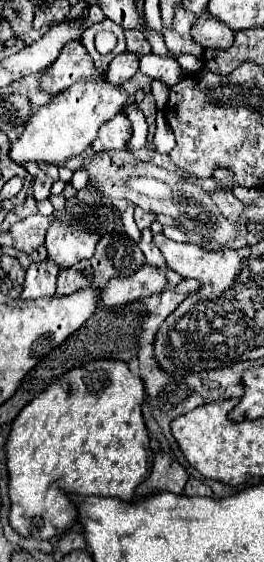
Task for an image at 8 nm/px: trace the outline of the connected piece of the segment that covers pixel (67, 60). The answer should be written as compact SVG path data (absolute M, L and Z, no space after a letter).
M77 39L75 43L67 43L67 47L63 47L55 63L45 71L45 75L41 77L41 89L57 95L71 87L73 83L95 81L105 77L107 75L103 75L103 71L95 67L83 41Z

